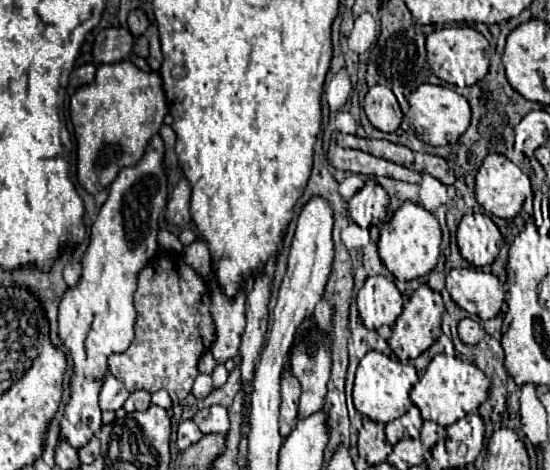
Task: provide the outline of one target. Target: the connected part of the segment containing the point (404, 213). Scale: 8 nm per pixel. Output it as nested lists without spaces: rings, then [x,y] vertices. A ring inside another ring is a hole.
[[[405,202],[393,214],[393,218],[385,222],[381,228],[379,258],[397,280],[417,280],[435,268],[441,241],[442,232],[437,218],[431,212],[427,212],[423,206]]]

